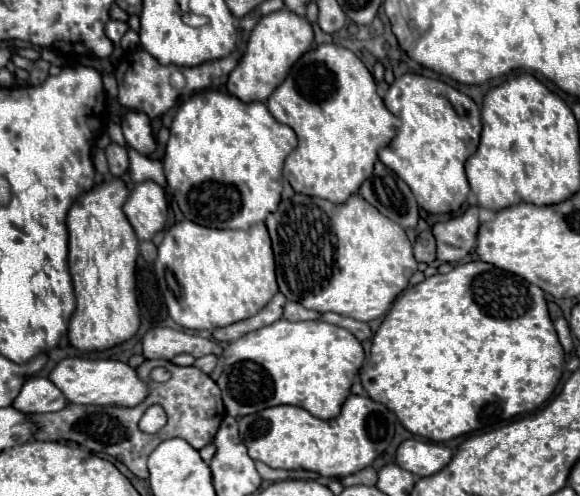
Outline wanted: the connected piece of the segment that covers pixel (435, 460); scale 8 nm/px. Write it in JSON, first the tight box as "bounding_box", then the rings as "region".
{"bounding_box":[396,440,452,476],"region":[[[406,440],[398,446],[396,462],[400,468],[416,474],[416,476],[430,476],[436,474],[450,462],[452,450],[442,444],[422,442],[422,440]]]}

